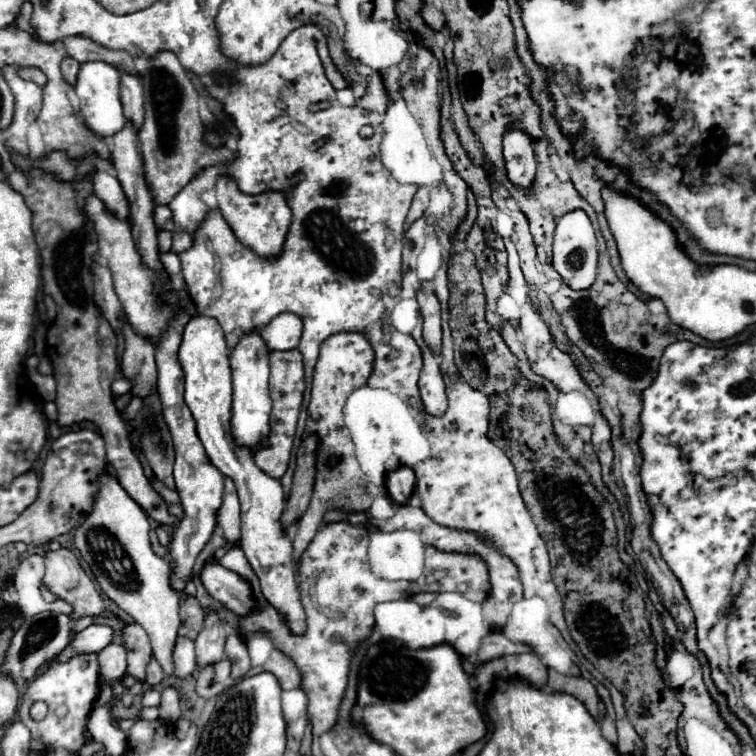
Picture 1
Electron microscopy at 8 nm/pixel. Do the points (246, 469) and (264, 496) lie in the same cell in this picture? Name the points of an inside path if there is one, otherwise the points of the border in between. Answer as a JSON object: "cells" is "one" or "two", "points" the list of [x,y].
{"cells":"one","points":[[252,480]]}

